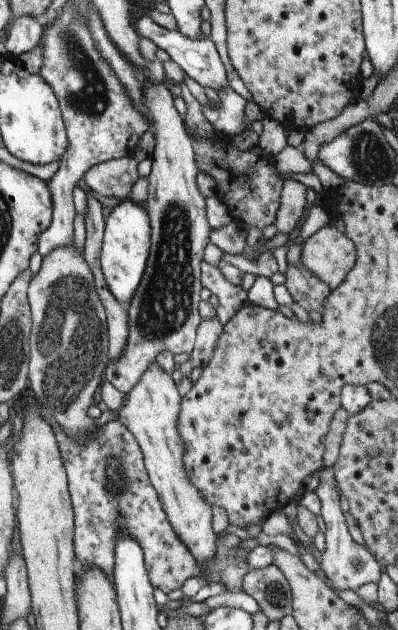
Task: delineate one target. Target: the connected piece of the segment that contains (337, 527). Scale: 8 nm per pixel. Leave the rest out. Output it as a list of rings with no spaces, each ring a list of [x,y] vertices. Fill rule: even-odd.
[[[324,467],[319,475],[319,487],[316,489],[317,497],[320,499],[321,517],[327,526],[325,527],[325,549],[319,557],[320,569],[337,591],[356,590],[363,584],[378,585],[381,579],[381,565],[365,545],[356,543],[349,534],[345,516],[341,510],[340,488],[337,486],[333,467]]]

